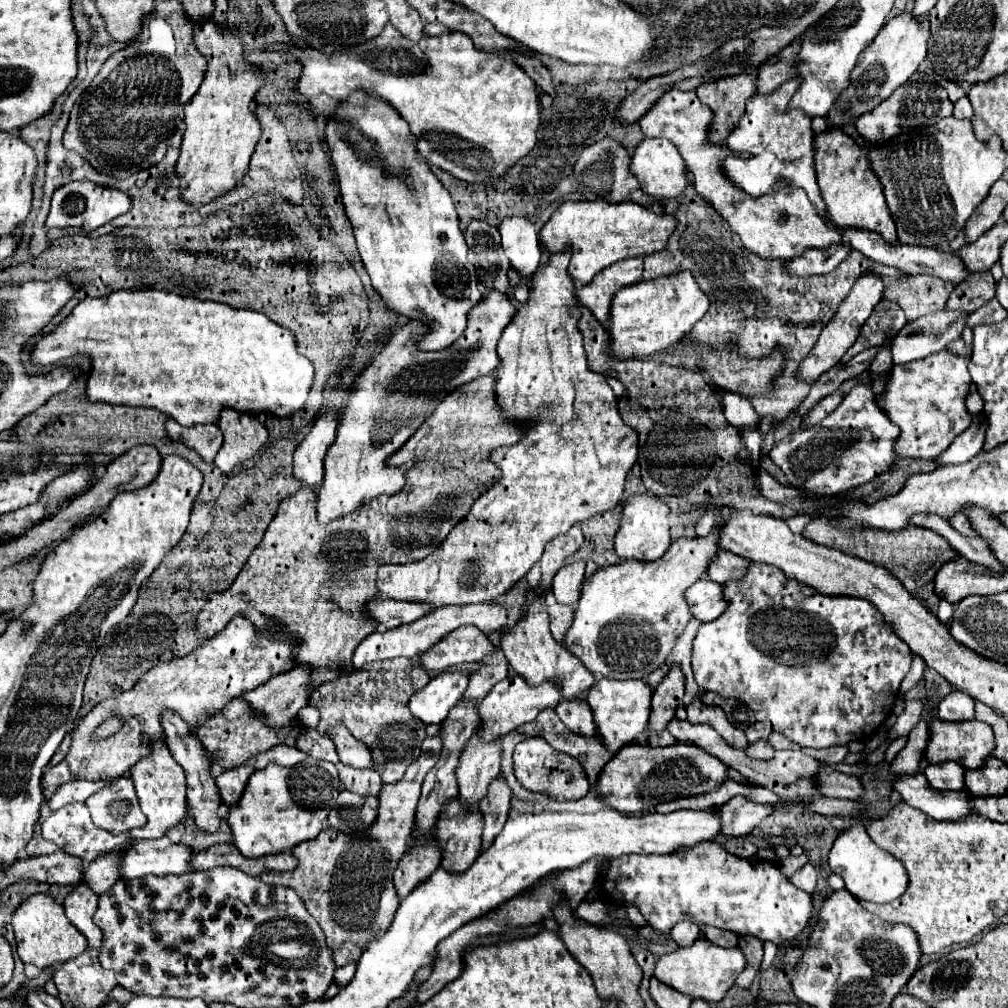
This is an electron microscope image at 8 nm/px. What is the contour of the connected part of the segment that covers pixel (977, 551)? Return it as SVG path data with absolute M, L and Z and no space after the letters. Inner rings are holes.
M948 528L948 530L942 532L942 534L944 534L946 540L952 544L952 548L954 548L960 556L968 558L970 562L980 564L980 566L984 566L984 568L988 568L988 570L992 570L992 572L996 572L996 574L1006 572L1004 564L1000 564L1000 562L996 560L996 556L990 552L988 544L984 544L982 538L966 538L966 536L958 534L954 528Z

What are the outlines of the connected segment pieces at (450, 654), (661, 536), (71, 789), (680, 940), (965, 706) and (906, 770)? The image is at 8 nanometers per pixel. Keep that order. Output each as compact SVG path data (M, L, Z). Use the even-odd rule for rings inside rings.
M464 626L444 636L444 640L440 640L422 656L424 664L428 664L428 670L434 672L460 662L480 662L484 656L492 654L494 650L496 648L488 640L488 636L480 632L480 628Z
M634 494L622 504L620 528L616 532L614 550L622 560L658 560L668 550L670 540L670 524L668 524L670 508L664 500L650 494Z
M72 780L72 782L56 788L48 796L46 804L50 806L50 810L56 810L56 808L62 808L64 804L70 804L70 802L86 802L88 796L92 796L94 792L98 792L104 786L106 784L88 784L86 780Z
M680 922L674 932L672 932L672 940L678 944L678 946L690 946L698 940L698 934L700 934L700 928L696 928L696 924L688 924L688 922Z
M952 690L938 704L940 720L972 720L974 718L974 700L966 692Z
M924 714L920 718L920 724L908 734L906 746L898 752L894 762L890 764L890 770L894 776L898 774L914 774L920 770L920 760L924 758L924 744L928 742L928 718L930 714Z

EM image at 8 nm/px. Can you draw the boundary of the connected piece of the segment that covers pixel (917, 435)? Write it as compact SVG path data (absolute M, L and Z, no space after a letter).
M948 350L892 368L884 392L876 396L876 404L900 428L894 454L898 458L938 458L972 422L964 404L970 384L968 358Z

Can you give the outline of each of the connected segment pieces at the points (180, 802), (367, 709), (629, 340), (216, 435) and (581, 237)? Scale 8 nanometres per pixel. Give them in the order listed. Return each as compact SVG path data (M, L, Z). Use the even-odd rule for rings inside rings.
M154 742L152 752L144 758L140 758L132 768L130 768L130 778L134 780L136 794L140 798L140 806L144 816L148 818L144 828L128 832L128 838L160 838L166 834L168 828L180 824L186 820L186 780L180 764L172 758L170 750L166 748L164 742Z
M408 660L370 662L360 670L358 676L322 684L312 692L308 702L320 710L320 724L316 728L318 732L324 734L330 726L344 724L358 740L362 740L368 748L372 748L374 762L378 766L376 772L382 776L384 782L400 780L406 766L416 762L416 756L420 756L420 746L426 738L426 726L420 724L420 720L416 720L408 712L408 698L420 686L428 684L430 674L424 670L408 672L404 664L408 664Z
M688 270L620 288L612 296L610 304L608 354L612 360L646 360L678 344L682 336L688 334L692 326L706 314L706 310L708 296L704 296Z
M168 418L166 434L172 440L178 440L178 442L186 444L188 448L196 450L206 462L214 460L216 450L220 450L220 444L222 444L220 428L216 424L196 424L192 428L184 428L184 426L176 424L176 420Z
M606 200L596 202L564 202L542 228L540 238L544 242L544 252L564 252L572 248L570 276L580 284L588 284L600 270L606 266L634 258L662 252L668 246L668 240L676 228L676 218L670 214L654 214L650 208L644 208L636 202L612 204Z

